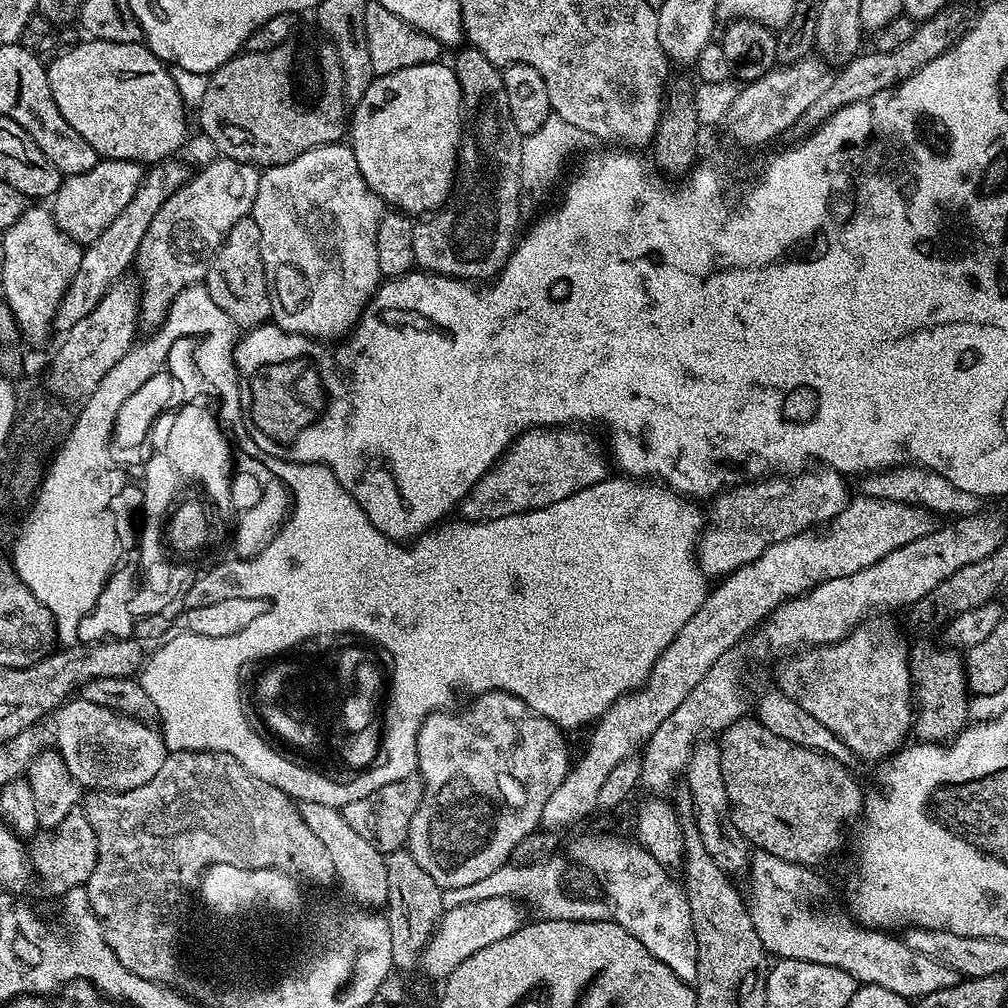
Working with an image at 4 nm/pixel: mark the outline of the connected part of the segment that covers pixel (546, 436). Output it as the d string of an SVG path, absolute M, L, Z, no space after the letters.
M545 426L521 432L504 455L464 495L458 505L459 515L464 515L461 517L468 522L521 516L523 512L562 502L562 498L570 498L586 486L609 479L609 461L606 456L604 461L599 446L584 432L587 431L572 426Z

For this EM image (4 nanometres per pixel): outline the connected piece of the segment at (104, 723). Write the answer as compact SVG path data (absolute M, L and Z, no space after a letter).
M69 699L56 709L55 720L55 747L84 790L125 792L134 790L134 786L146 786L146 782L158 774L169 754L163 735L157 729L155 732L151 723L120 715L114 709L93 702Z

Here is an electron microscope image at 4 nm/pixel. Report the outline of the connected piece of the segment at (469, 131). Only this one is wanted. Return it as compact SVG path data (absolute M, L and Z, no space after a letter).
M464 46L456 54L454 67L462 105L458 183L445 207L413 223L414 258L417 269L436 276L488 282L506 266L521 231L520 167L524 137L514 126L514 118L510 118L501 69L477 48Z

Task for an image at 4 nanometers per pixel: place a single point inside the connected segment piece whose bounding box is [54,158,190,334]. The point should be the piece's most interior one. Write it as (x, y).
(104, 262)

